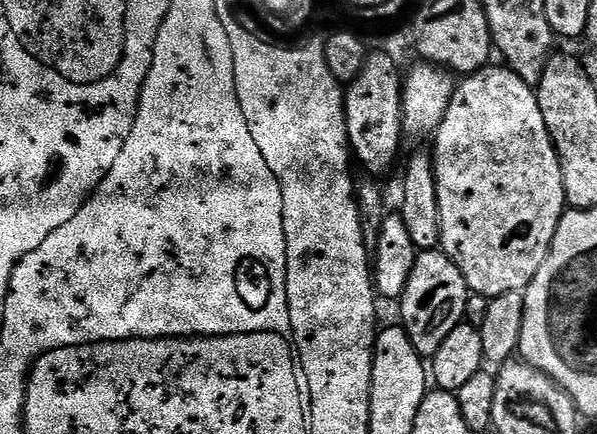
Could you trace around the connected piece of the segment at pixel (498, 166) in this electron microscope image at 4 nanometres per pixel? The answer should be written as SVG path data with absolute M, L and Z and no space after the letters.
M486 67L477 73L468 74L465 81L456 86L453 91L453 98L447 107L447 115L443 115L443 123L437 128L435 140L432 142L431 156L433 159L433 170L435 171L435 183L439 195L439 219L441 220L441 244L440 252L446 253L459 267L463 279L469 284L472 292L483 295L487 298L495 298L499 295L507 295L507 291L523 291L535 279L539 267L549 254L551 243L555 239L555 231L559 227L561 217L567 212L565 204L565 188L563 187L563 171L559 163L557 149L553 145L551 135L547 131L547 123L537 102L537 95L534 86L523 83L519 75L512 73L508 67L493 69Z

